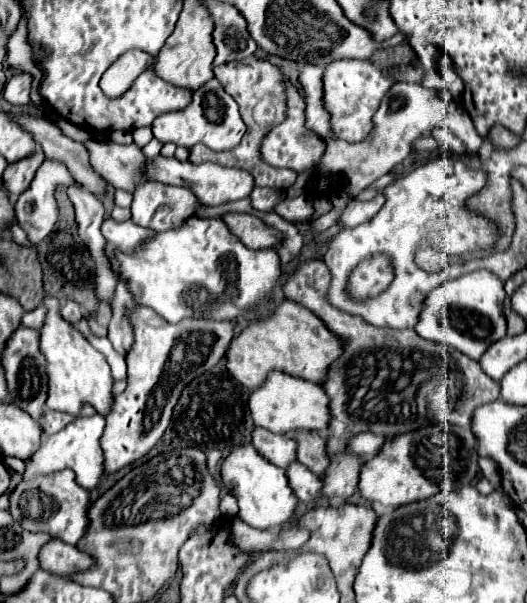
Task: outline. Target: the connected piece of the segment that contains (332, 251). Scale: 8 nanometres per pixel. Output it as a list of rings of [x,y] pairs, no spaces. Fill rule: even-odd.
[[[436,159],[388,185],[384,189],[386,205],[376,213],[376,217],[358,227],[342,229],[328,245],[324,263],[332,271],[332,287],[328,293],[330,303],[342,311],[364,317],[366,323],[376,327],[412,329],[416,325],[416,315],[420,315],[424,295],[438,285],[434,281],[434,273],[426,273],[414,263],[418,245],[428,243],[446,255],[462,255],[494,247],[496,225],[466,207],[466,199],[482,189],[484,183],[484,173],[480,169],[466,167],[462,159]],[[378,253],[388,255],[390,259],[394,269],[392,283],[380,295],[370,299],[358,301],[350,297],[346,291],[350,273],[360,261]]]

